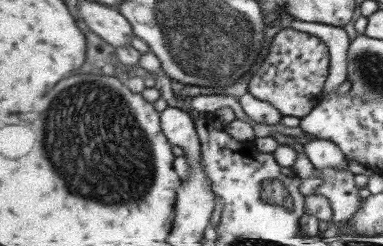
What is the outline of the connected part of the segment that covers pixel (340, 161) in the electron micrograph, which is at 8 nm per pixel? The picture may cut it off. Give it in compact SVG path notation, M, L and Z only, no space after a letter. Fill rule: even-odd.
M314 139L303 144L303 147L304 153L317 170L349 170L348 159L335 143L327 139Z

